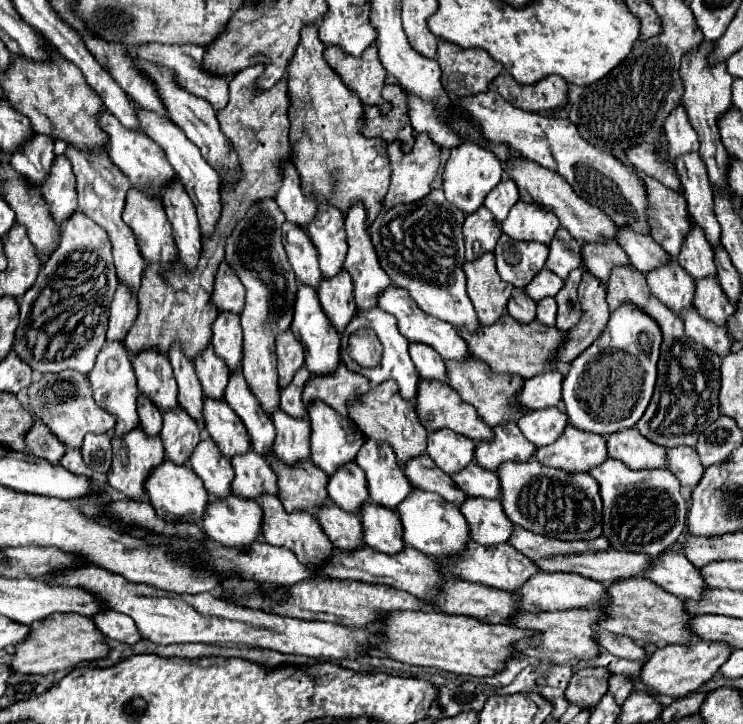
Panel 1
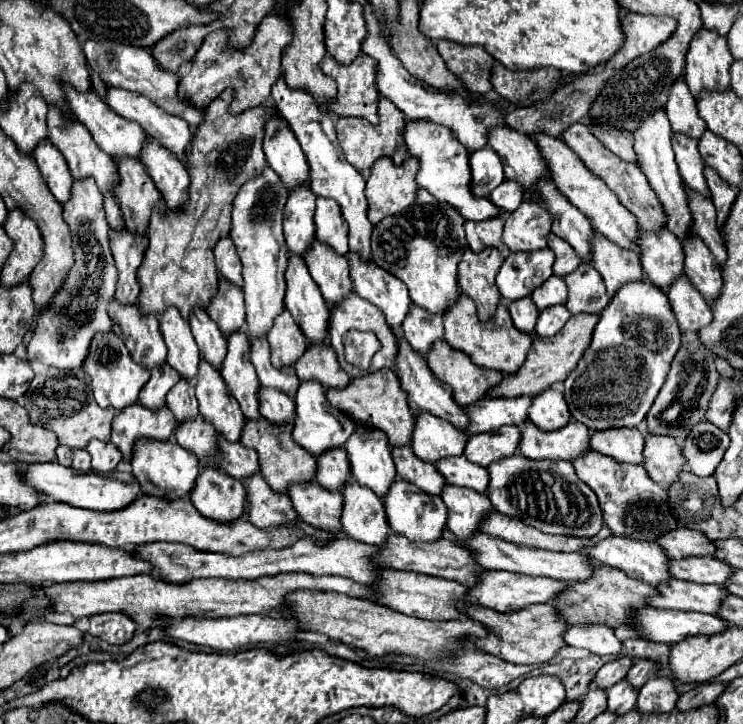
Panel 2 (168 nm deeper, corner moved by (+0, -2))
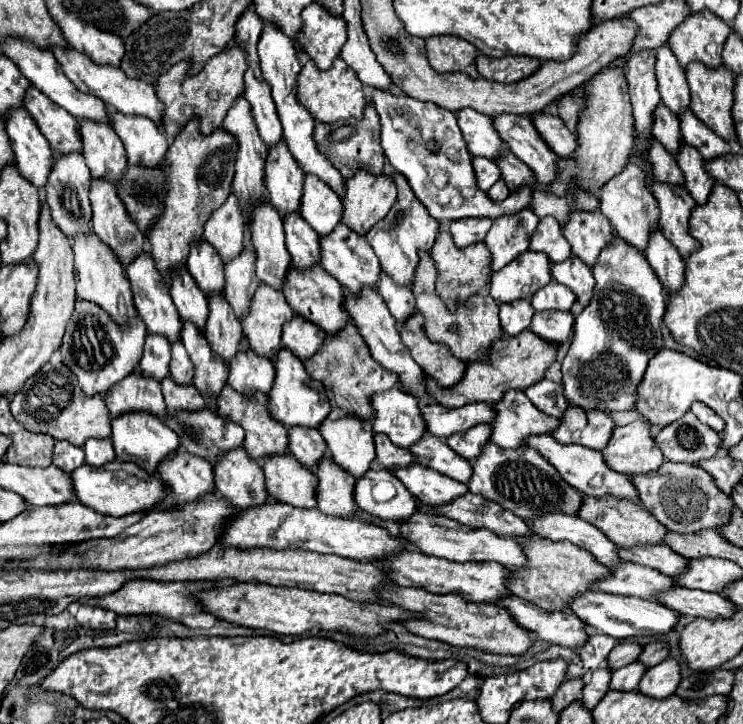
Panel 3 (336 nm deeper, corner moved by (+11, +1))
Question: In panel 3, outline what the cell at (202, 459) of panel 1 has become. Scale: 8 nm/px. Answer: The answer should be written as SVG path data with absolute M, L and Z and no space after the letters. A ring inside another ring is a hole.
M166 375L160 381L160 385L162 385L162 393L166 391L164 399L166 399L166 407L168 407L170 413L180 411L180 409L184 409L184 411L200 411L200 409L206 407L204 397L198 395L200 391L192 383L180 385L170 375Z

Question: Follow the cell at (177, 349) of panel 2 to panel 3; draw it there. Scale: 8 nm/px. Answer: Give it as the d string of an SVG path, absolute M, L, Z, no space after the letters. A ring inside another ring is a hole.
M142 251L134 261L128 263L126 275L130 279L130 289L132 289L132 295L134 295L136 311L144 319L144 323L148 327L148 333L164 335L164 337L168 337L170 343L180 339L182 321L180 321L180 315L176 311L176 305L172 303L170 291L168 291L168 287L162 281L162 275L156 269L156 263L152 263L152 255L148 251Z

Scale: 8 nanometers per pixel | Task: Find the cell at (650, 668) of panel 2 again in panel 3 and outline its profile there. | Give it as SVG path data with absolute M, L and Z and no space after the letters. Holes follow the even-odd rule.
M654 641L644 647L638 661L642 661L646 667L654 667L654 665L662 663L668 657L668 653L670 653L670 645L666 641Z

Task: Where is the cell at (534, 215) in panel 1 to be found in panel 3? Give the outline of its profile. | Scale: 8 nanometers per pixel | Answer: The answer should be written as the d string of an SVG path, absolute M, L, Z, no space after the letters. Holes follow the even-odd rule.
M532 209L520 211L520 215L504 215L494 219L492 229L486 235L486 247L490 251L490 271L500 271L510 261L520 257L530 245L530 233L538 225L538 217Z

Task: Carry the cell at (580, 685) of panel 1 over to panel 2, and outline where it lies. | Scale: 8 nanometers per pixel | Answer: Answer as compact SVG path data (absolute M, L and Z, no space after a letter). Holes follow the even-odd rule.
M623 656L623 658L617 658L617 660L613 660L613 662L607 662L595 676L593 676L593 682L597 684L597 688L601 688L601 690L607 690L607 688L611 688L613 684L617 684L619 680L623 680L625 678L625 674L627 674L627 670L631 668L631 658L627 658L627 656Z

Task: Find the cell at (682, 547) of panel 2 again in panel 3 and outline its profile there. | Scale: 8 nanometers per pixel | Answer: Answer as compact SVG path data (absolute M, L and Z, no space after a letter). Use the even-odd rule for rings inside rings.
M604 495L600 499L596 497L584 497L582 505L578 509L578 517L592 523L594 527L600 527L600 531L618 547L632 547L632 545L644 545L644 543L662 543L666 535L666 527L656 523L652 513L648 513L642 503L630 501L630 499L614 499L612 495Z

